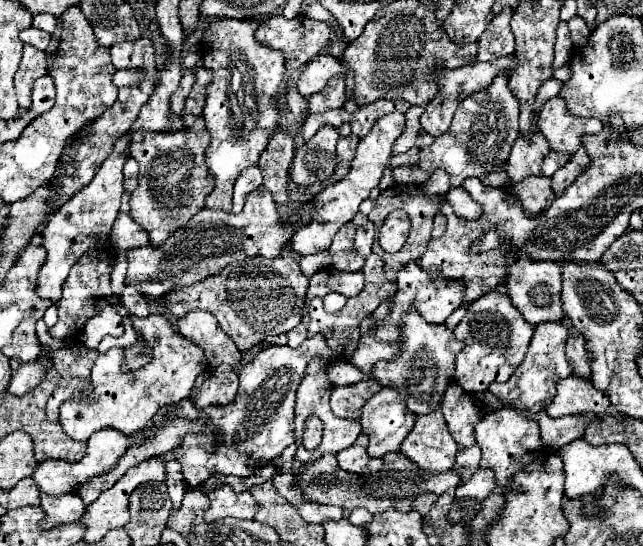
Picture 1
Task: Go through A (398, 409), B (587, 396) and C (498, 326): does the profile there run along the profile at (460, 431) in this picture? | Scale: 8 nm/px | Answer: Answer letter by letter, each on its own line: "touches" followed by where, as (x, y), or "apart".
A: apart
B: apart
C: touches (464, 389)

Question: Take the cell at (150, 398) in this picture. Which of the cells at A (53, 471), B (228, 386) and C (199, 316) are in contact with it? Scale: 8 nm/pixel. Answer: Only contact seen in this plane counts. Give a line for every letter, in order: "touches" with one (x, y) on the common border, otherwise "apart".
A: touches (108, 427)
B: touches (196, 380)
C: touches (195, 344)

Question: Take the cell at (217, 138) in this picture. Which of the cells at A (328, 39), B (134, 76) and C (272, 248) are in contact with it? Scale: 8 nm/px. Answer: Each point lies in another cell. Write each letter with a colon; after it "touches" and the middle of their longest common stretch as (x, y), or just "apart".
A: touches (268, 46)
B: apart
C: touches (217, 209)

